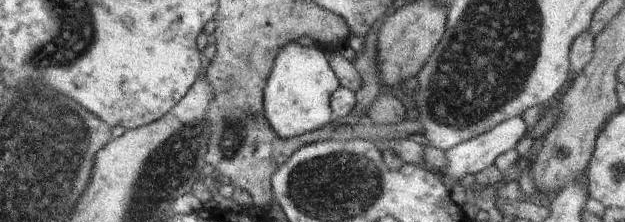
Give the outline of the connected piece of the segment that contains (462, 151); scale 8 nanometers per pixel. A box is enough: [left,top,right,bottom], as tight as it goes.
[440,117,527,181]

